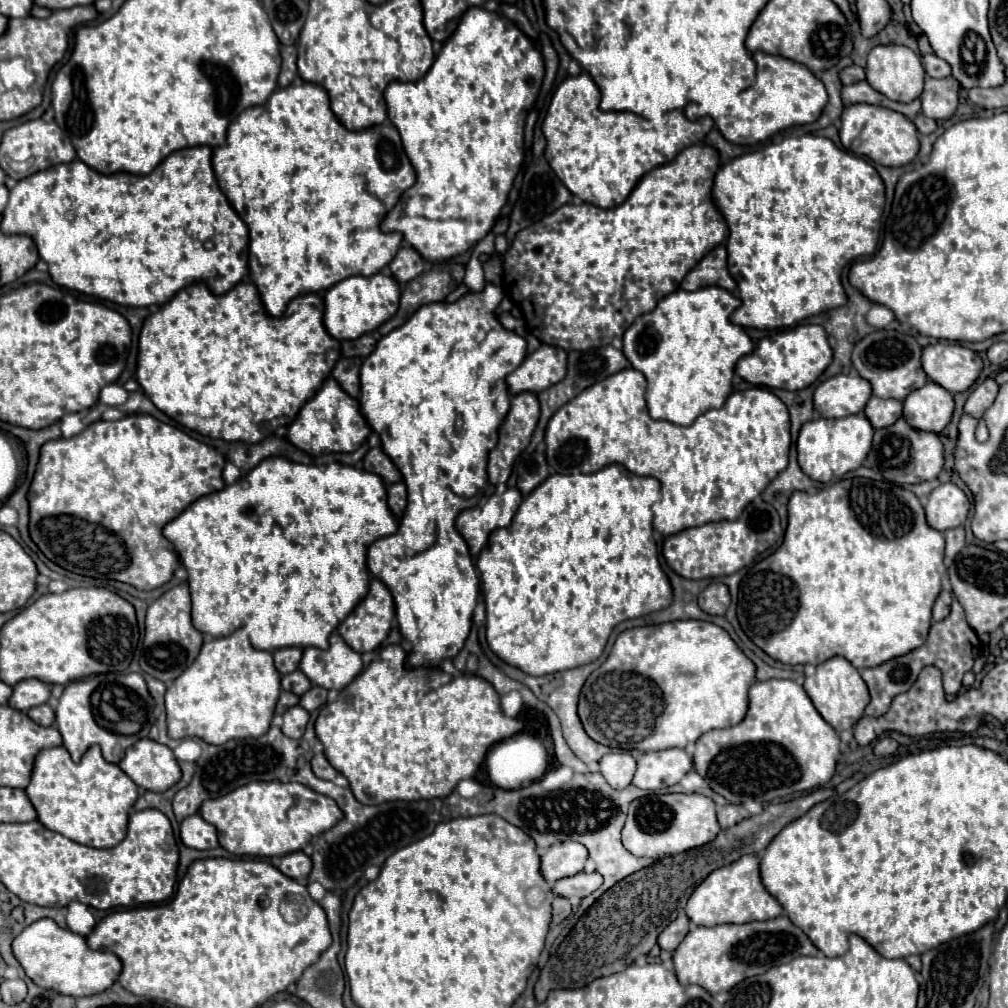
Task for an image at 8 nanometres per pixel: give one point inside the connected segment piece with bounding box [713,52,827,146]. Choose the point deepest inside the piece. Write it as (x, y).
(784, 94)

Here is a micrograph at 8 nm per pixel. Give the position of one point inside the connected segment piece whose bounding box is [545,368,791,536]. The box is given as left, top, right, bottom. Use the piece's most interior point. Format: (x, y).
(708, 471)

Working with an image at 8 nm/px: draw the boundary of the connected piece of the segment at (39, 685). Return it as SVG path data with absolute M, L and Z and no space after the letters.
M21 680L13 686L13 694L9 698L9 706L21 712L27 712L33 706L45 704L51 696L51 688L41 680Z

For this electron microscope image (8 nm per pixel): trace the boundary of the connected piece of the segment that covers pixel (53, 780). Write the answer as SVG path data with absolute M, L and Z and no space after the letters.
M55 746L55 748L45 748L37 754L35 764L33 764L33 772L31 772L31 782L25 788L27 798L31 800L33 808L37 810L37 820L53 830L59 832L67 838L71 838L77 844L85 844L91 848L113 848L117 846L127 832L127 816L131 806L137 800L137 786L135 782L117 766L111 762L105 762L101 756L101 748L99 746L91 746L79 764L75 764L69 758L69 752L65 752L63 746Z

